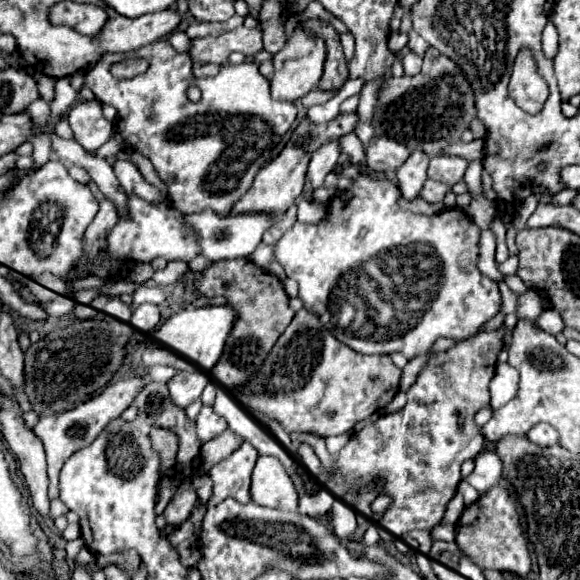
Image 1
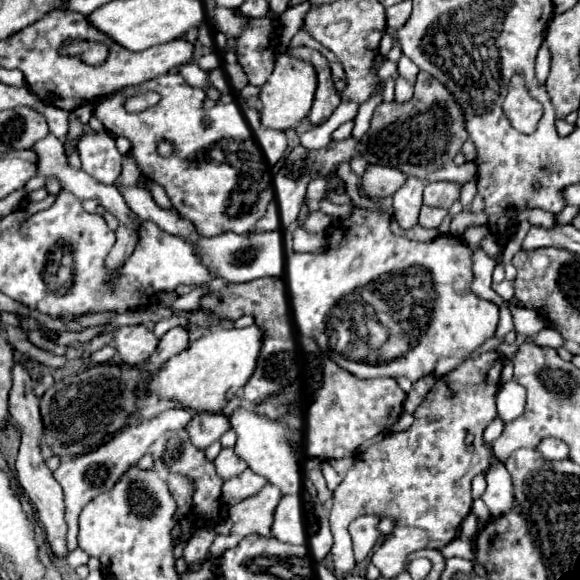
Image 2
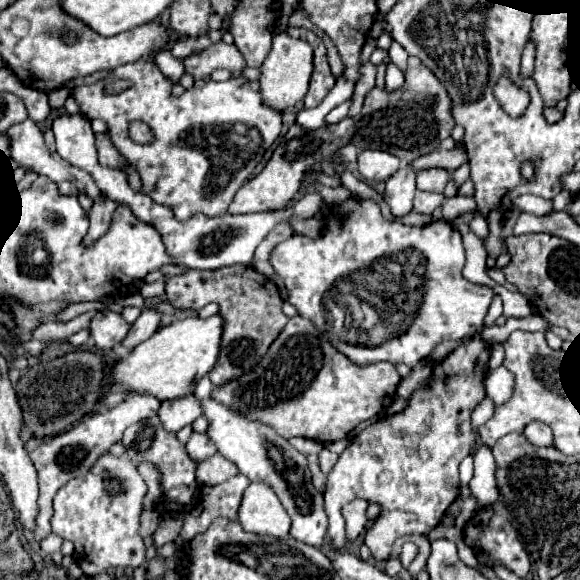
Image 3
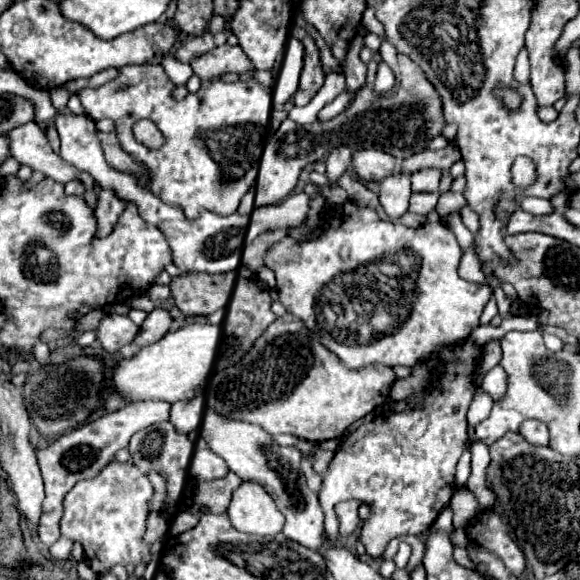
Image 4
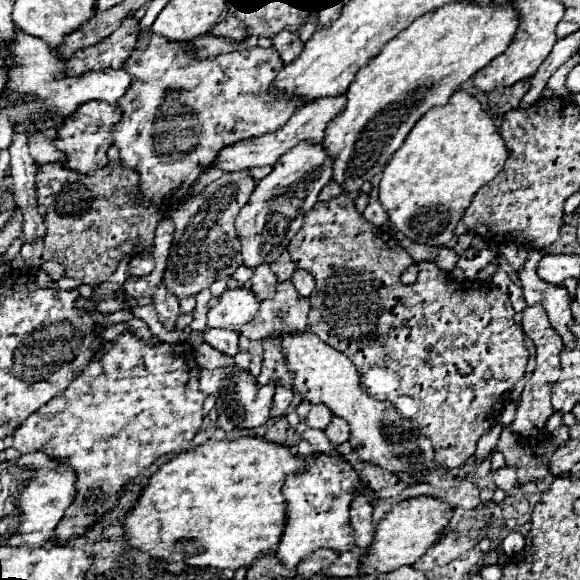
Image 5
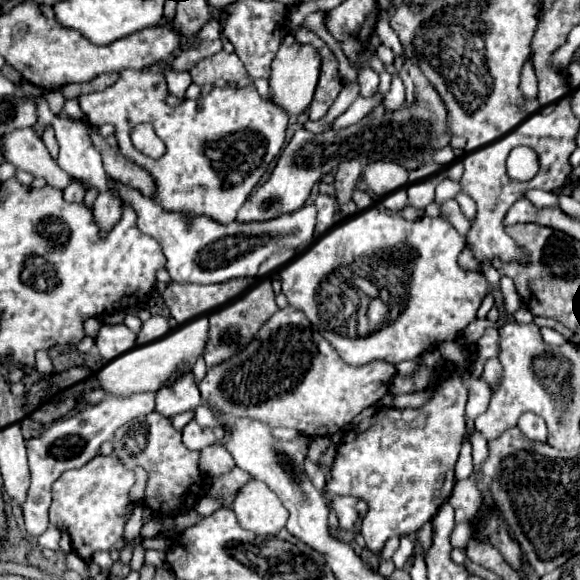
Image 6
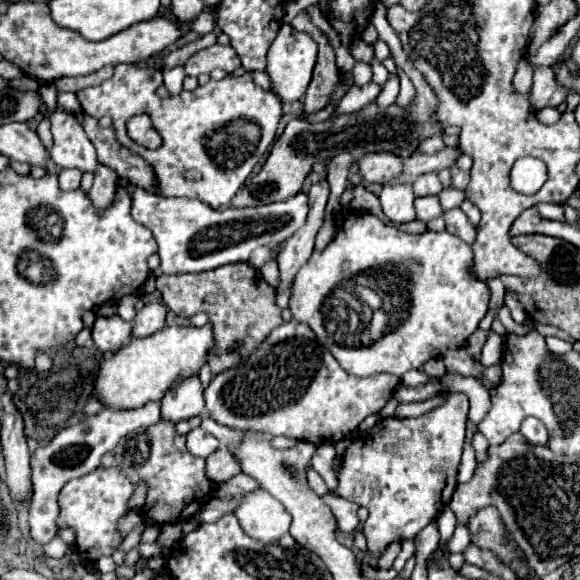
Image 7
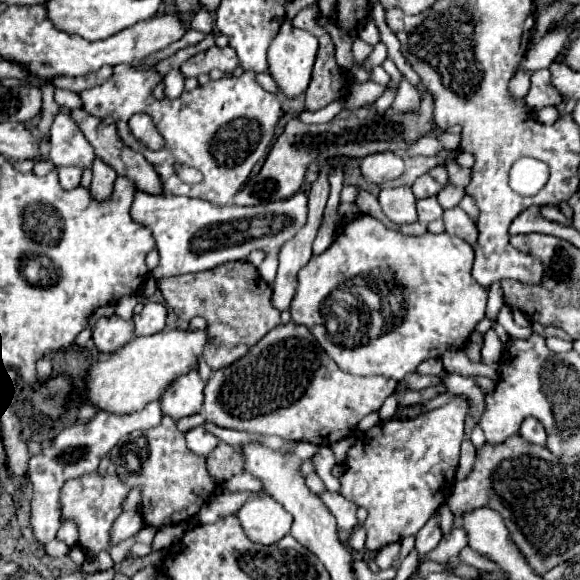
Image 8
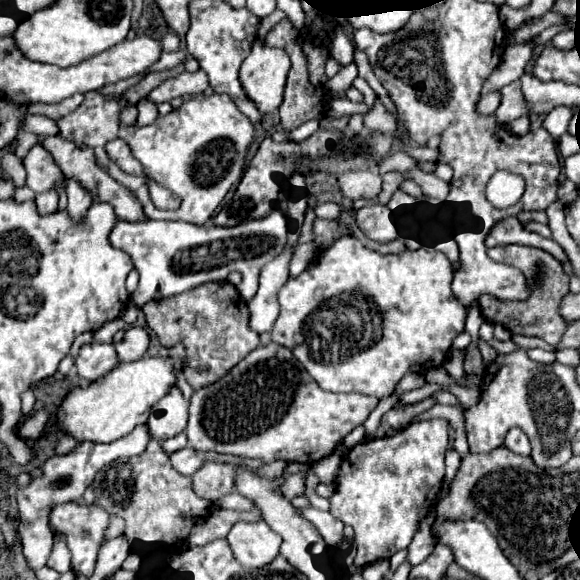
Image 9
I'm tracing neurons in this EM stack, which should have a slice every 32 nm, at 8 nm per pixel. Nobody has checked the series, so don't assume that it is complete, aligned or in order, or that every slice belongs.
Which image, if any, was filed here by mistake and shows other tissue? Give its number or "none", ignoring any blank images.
5

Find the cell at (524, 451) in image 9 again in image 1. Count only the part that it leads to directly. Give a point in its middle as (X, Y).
(542, 435)

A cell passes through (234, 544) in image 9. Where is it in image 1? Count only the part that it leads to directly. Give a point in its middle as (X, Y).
(271, 486)

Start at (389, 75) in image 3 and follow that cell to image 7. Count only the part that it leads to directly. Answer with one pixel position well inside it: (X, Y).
(390, 91)

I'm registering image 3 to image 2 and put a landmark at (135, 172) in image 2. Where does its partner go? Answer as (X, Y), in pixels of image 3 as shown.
(110, 156)

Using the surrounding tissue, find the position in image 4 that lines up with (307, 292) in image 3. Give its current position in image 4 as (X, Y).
(299, 290)

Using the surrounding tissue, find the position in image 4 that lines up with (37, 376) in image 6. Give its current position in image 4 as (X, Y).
(38, 371)

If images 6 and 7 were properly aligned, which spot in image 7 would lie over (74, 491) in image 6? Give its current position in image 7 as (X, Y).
(79, 500)

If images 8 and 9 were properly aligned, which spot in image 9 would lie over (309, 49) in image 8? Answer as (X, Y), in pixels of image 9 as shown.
(281, 69)

